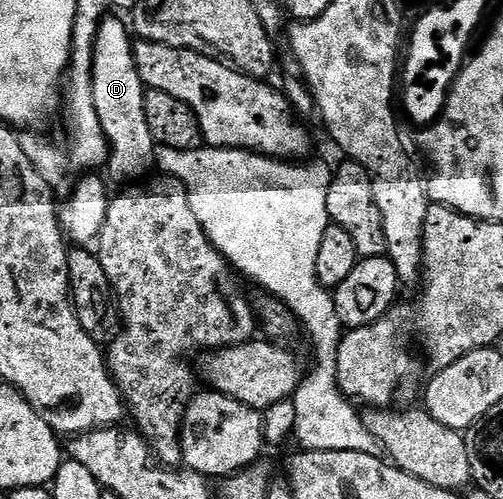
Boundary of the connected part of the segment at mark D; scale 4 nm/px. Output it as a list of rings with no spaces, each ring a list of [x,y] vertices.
[[[114,16],[104,18],[102,24],[97,28],[97,40],[93,48],[93,104],[97,108],[97,116],[100,117],[101,128],[106,134],[110,148],[106,171],[113,179],[119,182],[127,182],[123,184],[140,181],[151,172],[149,170],[154,162],[156,165],[157,143],[153,140],[149,130],[149,122],[145,115],[145,87],[137,72],[133,34],[131,38],[126,24]]]

